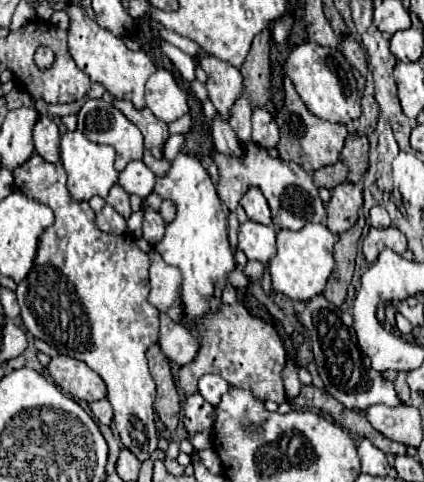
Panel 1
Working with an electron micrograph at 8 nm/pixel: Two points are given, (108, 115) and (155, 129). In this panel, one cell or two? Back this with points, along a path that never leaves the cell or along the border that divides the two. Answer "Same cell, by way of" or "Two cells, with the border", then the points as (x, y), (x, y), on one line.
Two cells, with the border (111, 97), (112, 104), (140, 129), (140, 132), (143, 134), (145, 148)

